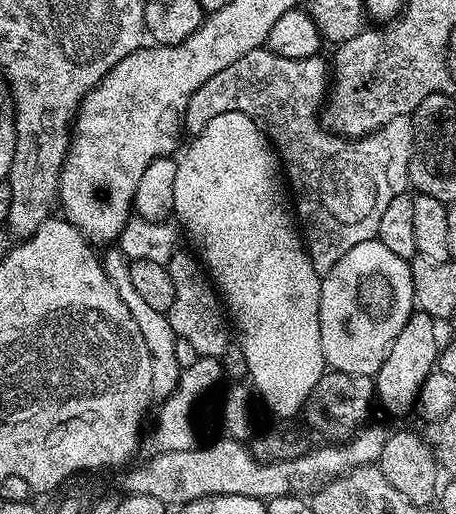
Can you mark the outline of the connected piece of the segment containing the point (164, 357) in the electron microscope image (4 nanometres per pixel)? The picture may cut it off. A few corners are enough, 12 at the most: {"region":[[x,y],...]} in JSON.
{"region":[[120,248],[101,257],[151,355],[148,392],[167,400],[181,378],[179,338],[131,283]]}

